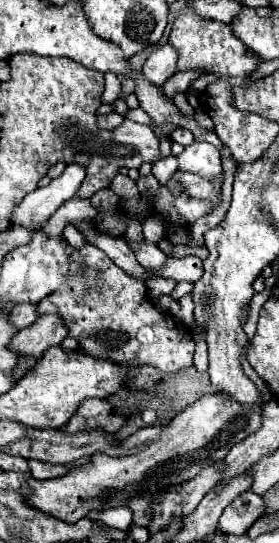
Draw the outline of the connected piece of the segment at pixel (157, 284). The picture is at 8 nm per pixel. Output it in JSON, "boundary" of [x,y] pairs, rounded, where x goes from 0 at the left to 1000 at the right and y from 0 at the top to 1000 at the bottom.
{"boundary":[[[541,512],[527,519],[534,530],[534,545],[556,552],[577,541],[613,541],[627,534],[627,516],[599,516],[599,512]]]}

